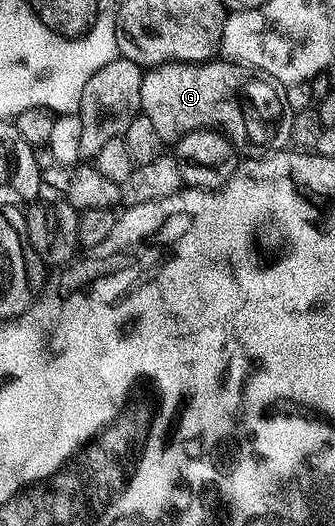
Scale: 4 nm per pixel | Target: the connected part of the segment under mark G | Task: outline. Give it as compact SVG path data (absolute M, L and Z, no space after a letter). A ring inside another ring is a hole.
M211 59L201 63L173 61L171 65L147 68L140 83L141 116L152 119L156 135L163 143L177 143L184 135L197 129L212 129L225 133L239 150L282 151L290 145L294 110L288 105L287 86L281 85L272 75L234 65L225 59Z

